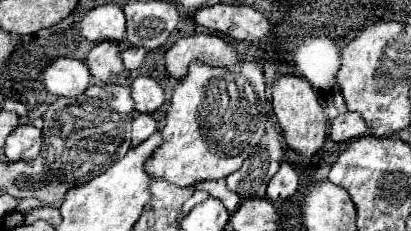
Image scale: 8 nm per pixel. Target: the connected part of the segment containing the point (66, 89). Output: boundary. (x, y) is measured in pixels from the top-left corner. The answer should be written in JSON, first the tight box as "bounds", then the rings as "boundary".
{"bounds":[43,58,91,98],"boundary":[[[55,58],[43,72],[43,84],[55,96],[75,98],[91,84],[91,76],[83,60]]]}

